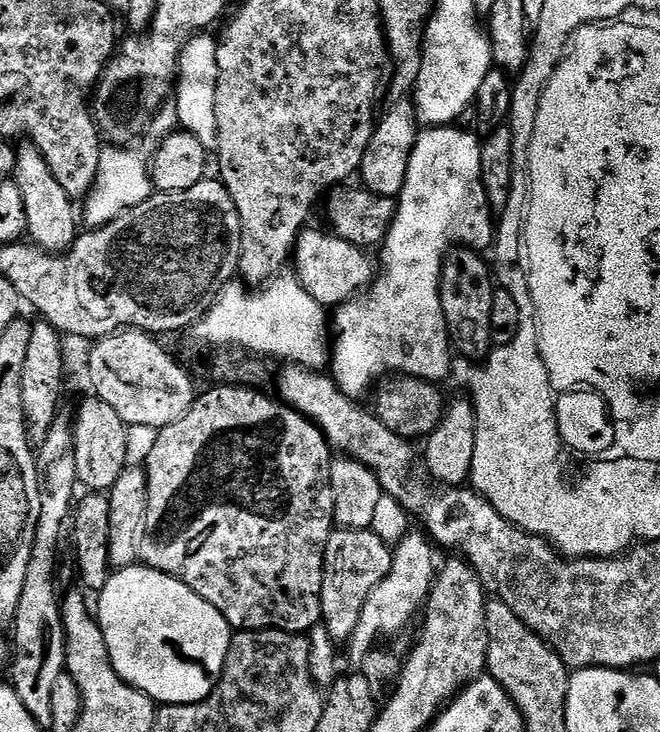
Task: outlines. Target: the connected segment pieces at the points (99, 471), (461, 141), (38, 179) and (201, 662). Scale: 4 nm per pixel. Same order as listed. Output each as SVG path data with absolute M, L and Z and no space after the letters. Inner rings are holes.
M95 394L89 395L89 400L80 404L80 409L74 412L74 462L76 463L76 478L81 485L85 484L88 492L107 493L118 482L125 468L129 467L126 446L128 445L129 425L118 418L111 406L102 402Z
M428 126L417 135L416 145L410 154L410 166L406 170L406 182L404 189L400 191L398 203L396 205L396 217L386 234L384 243L379 249L378 273L373 279L370 287L360 295L347 300L344 304L335 309L336 324L334 320L334 343L330 348L330 375L336 381L337 386L353 398L364 398L364 395L373 391L374 385L381 378L389 374L399 374L402 376L417 376L420 380L430 380L433 382L447 381L449 372L452 369L454 359L454 345L448 334L446 318L442 314L442 298L440 297L440 279L442 278L442 266L444 257L448 255L453 246L467 246L473 250L491 249L494 244L494 213L488 205L486 190L482 182L482 158L480 157L481 137L475 131L463 132L460 126Z
M24 142L16 148L16 170L14 179L18 190L22 190L22 202L26 206L26 222L28 223L27 235L30 237L31 243L37 244L39 248L53 254L63 254L72 247L78 235L78 227L76 228L76 218L78 222L78 212L74 207L74 201L71 196L66 194L66 190L62 190L62 182L58 182L58 178L54 178L54 174L50 170L50 166L46 162L43 154L36 149L35 144Z
M135 564L117 569L98 596L96 617L115 672L159 705L204 701L224 673L234 629L226 618L165 572Z

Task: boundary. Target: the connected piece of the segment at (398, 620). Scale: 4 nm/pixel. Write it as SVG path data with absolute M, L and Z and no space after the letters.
M409 531L405 540L395 545L390 574L386 574L386 578L382 578L382 582L374 586L370 598L366 598L366 606L362 606L358 626L346 644L349 658L354 663L361 664L364 667L361 668L363 675L376 682L383 676L391 677L397 671L398 660L396 664L394 657L372 652L372 647L387 636L398 635L415 616L417 619L418 613L425 607L428 593L432 591L432 581L438 571L438 560L432 557L433 541L423 531L420 532Z

